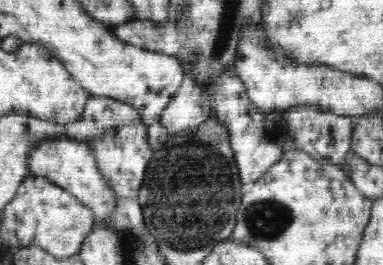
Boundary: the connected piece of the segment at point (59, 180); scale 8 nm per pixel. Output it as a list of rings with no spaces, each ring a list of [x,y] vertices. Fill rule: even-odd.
[[[56,139],[38,144],[29,157],[29,175],[50,179],[54,184],[73,194],[94,213],[95,224],[110,226],[111,214],[118,204],[120,196],[114,193],[108,180],[97,168],[97,159],[94,157],[93,141],[77,142],[76,140]]]

